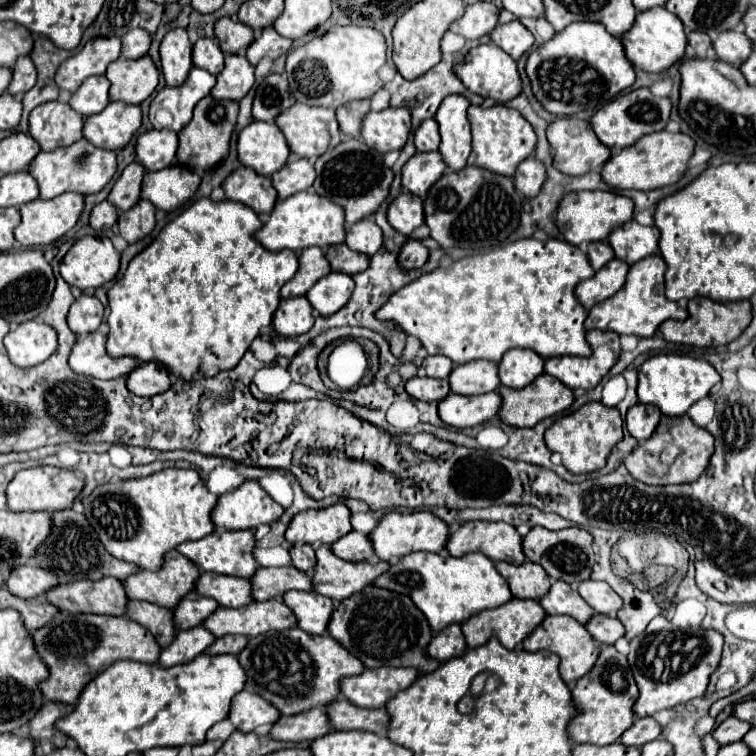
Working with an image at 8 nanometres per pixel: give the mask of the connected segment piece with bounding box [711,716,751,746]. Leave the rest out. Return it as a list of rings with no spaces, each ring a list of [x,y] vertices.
[[[729,716],[725,722],[721,722],[711,734],[713,734],[713,738],[723,746],[723,744],[731,744],[731,742],[737,742],[737,740],[741,740],[745,734],[747,734],[747,730],[751,728],[751,724],[747,724],[747,722],[743,722],[743,720],[737,720],[735,716]]]

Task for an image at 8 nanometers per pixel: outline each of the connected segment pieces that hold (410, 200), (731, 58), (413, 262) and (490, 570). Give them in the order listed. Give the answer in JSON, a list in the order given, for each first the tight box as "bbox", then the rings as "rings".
[{"bbox":[387,192,425,236],"rings":[[[403,192],[391,202],[387,210],[387,220],[397,232],[401,232],[403,236],[411,236],[413,230],[425,222],[421,198],[411,192]]]},{"bbox":[713,30,753,68],"rings":[[[733,30],[721,32],[719,38],[713,42],[713,48],[715,48],[719,60],[729,62],[735,68],[739,68],[747,60],[747,56],[751,56],[751,46],[753,44],[751,44],[751,40],[747,40],[745,34],[733,32]]]},{"bbox":[399,238,429,270],"rings":[[[409,238],[399,252],[399,266],[405,270],[417,270],[427,262],[427,258],[429,258],[427,246],[421,240]]]},{"bbox":[373,552,513,632],"rings":[[[427,552],[407,554],[391,564],[389,570],[383,572],[383,576],[373,580],[373,586],[411,596],[413,604],[427,616],[433,632],[439,632],[453,622],[461,624],[471,614],[477,614],[485,608],[497,608],[513,596],[503,576],[495,570],[493,562],[479,552],[471,552],[461,558]]]}]

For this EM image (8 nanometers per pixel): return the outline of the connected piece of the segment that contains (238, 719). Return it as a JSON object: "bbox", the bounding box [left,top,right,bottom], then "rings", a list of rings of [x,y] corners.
{"bbox":[229,692,281,732],"rings":[[[239,692],[235,700],[231,702],[229,710],[229,720],[237,730],[241,732],[251,732],[261,724],[273,724],[281,714],[267,704],[261,696],[255,696],[253,692]]]}

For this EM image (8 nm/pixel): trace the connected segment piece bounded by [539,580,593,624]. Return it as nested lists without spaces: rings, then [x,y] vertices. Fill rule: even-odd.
[[[561,580],[553,582],[547,596],[543,596],[539,604],[543,606],[545,614],[567,614],[567,616],[573,616],[581,624],[585,624],[593,614],[593,610],[579,596],[579,592]]]

